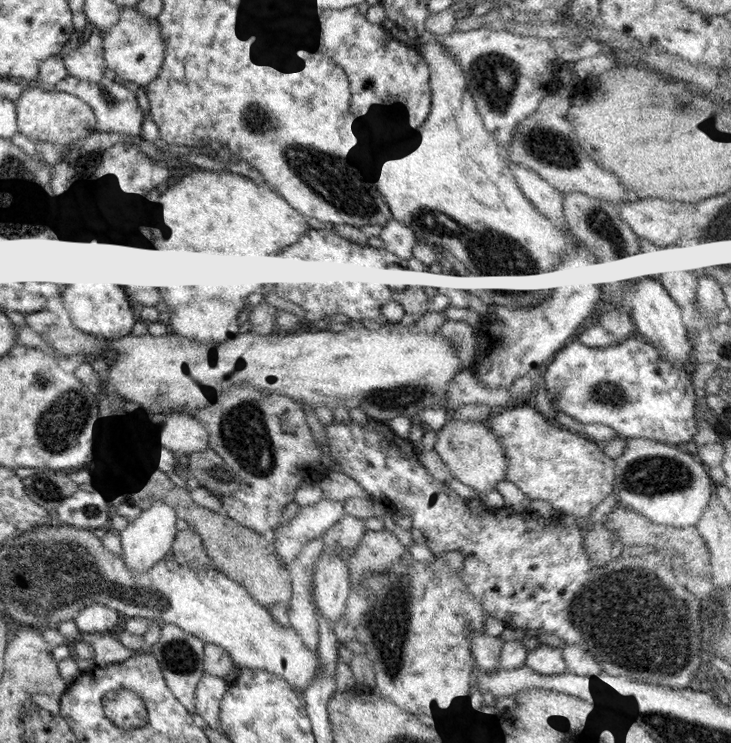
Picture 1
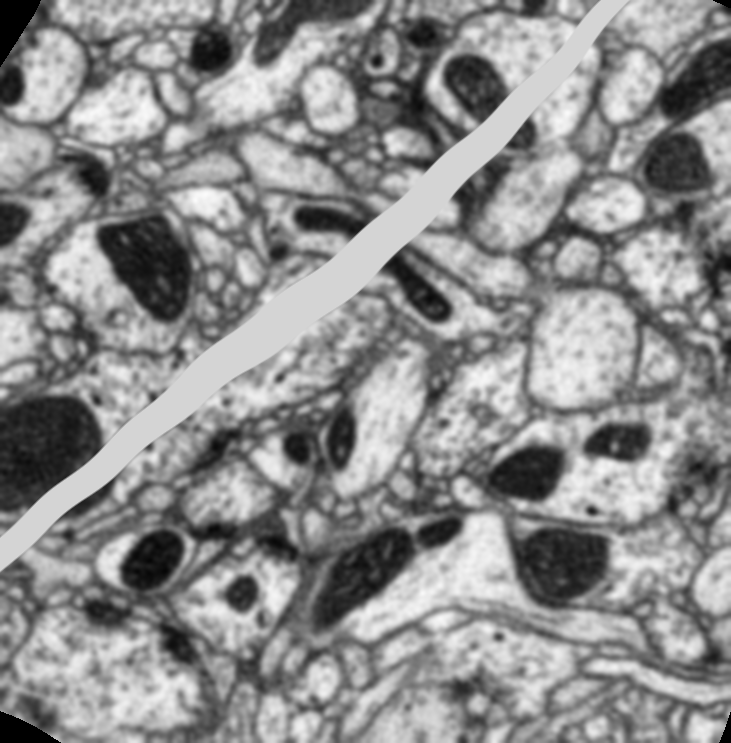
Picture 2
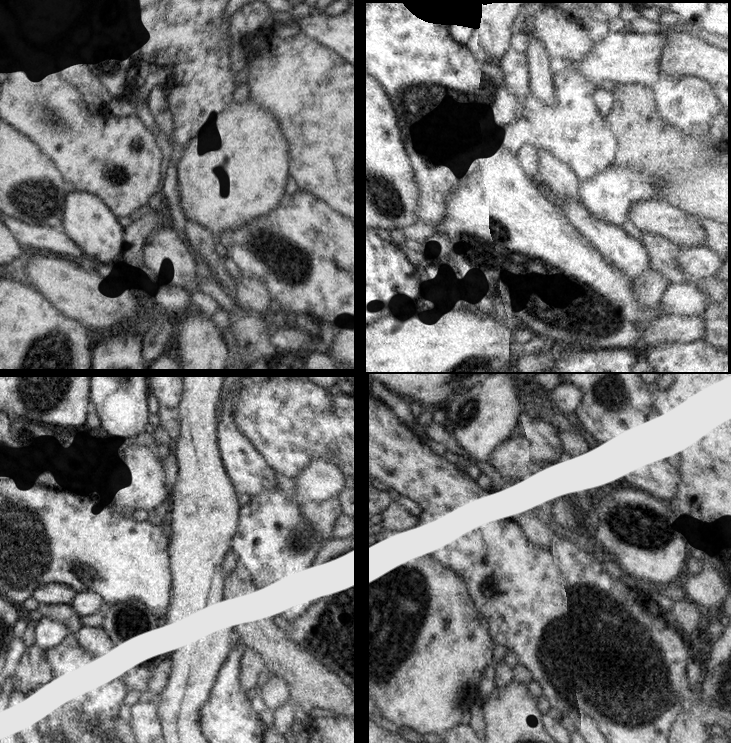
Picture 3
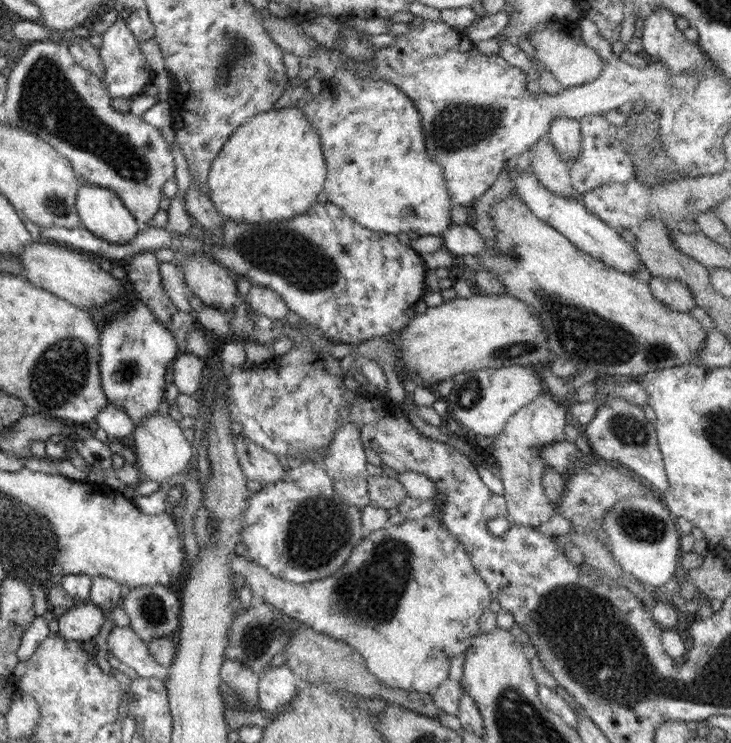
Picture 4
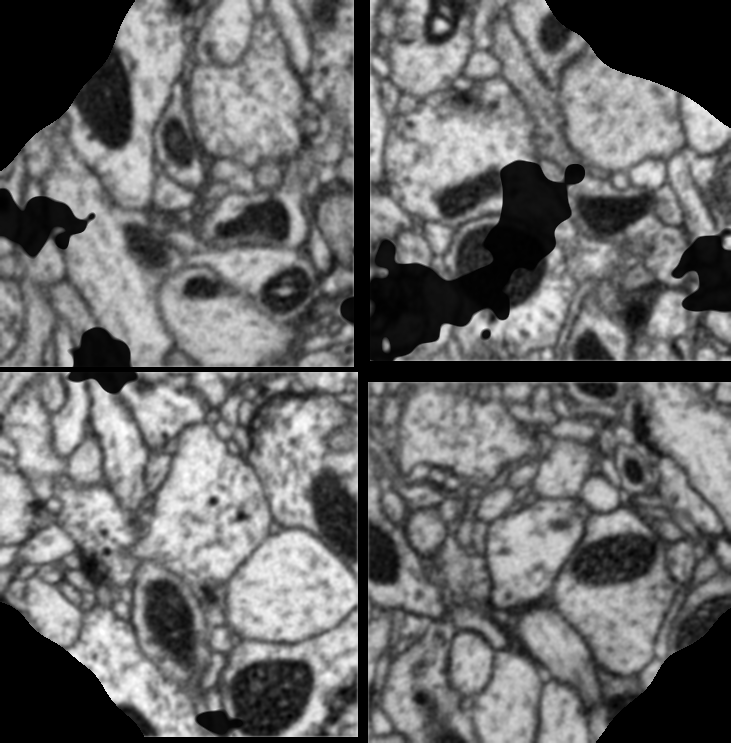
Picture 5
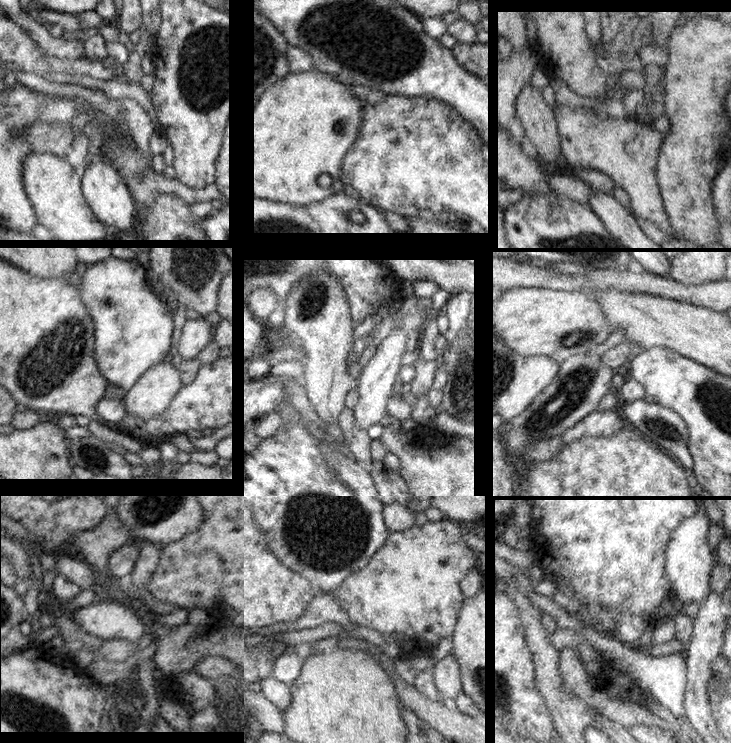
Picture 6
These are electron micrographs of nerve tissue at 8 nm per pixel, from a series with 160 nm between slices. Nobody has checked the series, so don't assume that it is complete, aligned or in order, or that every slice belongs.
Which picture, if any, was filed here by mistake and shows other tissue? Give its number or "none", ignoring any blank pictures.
none

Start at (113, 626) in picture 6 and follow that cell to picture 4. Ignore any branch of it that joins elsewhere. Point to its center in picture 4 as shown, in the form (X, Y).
(82, 623)

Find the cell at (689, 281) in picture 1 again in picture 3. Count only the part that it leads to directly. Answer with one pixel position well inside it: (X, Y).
(700, 263)

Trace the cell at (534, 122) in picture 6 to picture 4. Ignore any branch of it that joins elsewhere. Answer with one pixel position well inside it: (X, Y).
(550, 169)

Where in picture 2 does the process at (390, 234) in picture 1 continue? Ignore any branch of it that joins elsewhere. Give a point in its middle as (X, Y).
(468, 495)

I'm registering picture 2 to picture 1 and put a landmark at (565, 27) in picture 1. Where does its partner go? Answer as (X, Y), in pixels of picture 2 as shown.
(540, 726)

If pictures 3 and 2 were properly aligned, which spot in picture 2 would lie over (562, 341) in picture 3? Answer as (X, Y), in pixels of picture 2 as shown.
(294, 586)

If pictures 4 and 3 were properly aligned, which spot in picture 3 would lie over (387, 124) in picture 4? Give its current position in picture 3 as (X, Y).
(371, 111)

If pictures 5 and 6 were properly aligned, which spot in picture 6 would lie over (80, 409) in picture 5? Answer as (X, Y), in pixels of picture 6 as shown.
(585, 195)

